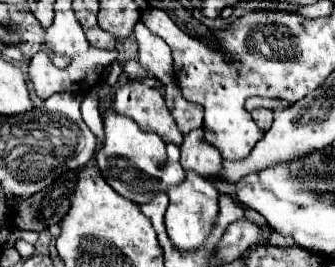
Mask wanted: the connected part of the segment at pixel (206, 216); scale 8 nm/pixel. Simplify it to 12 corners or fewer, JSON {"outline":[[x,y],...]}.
{"outline":[[201,175],[171,187],[173,247],[197,251],[215,227],[219,191]]}

